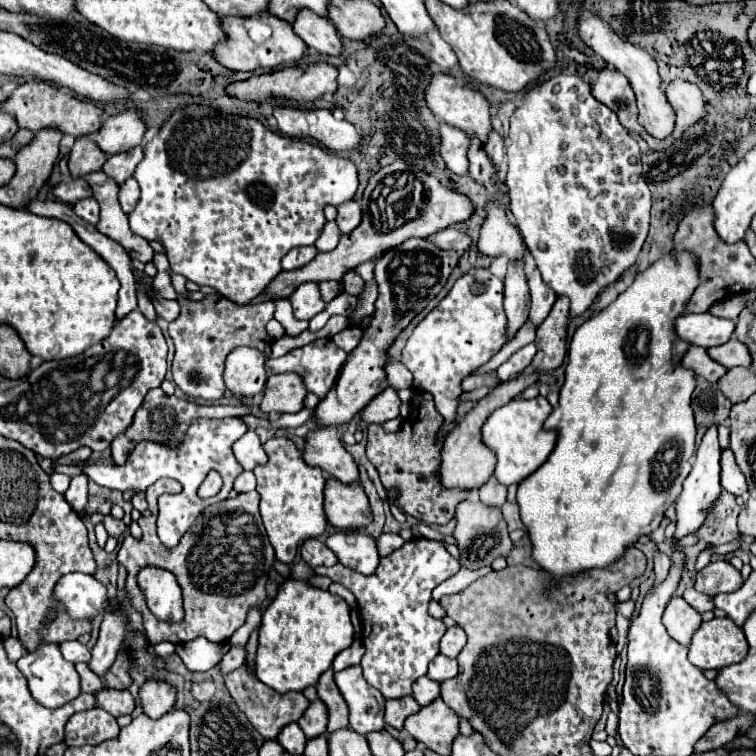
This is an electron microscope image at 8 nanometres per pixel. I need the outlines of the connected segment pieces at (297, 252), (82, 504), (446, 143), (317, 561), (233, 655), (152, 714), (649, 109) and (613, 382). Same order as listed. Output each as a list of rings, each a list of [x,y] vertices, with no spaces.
[[[296,247],[282,259],[282,269],[292,271],[292,269],[298,269],[298,267],[304,267],[316,257],[316,253],[318,253],[316,247]]]
[[[80,473],[80,475],[72,477],[72,483],[70,483],[68,491],[64,493],[64,497],[76,513],[84,513],[88,509],[88,479],[86,479],[86,475]]]
[[[442,123],[442,127],[440,127],[440,135],[442,135],[440,155],[446,161],[446,167],[450,171],[454,171],[456,175],[466,175],[466,171],[468,171],[466,147],[470,147],[468,135],[446,123]]]
[[[320,539],[304,541],[300,553],[302,553],[302,559],[304,559],[310,567],[320,567],[320,565],[330,567],[330,565],[334,565],[334,563],[338,561],[336,555],[334,555]]]
[[[232,647],[228,653],[224,653],[224,657],[222,657],[220,663],[218,663],[220,675],[226,677],[230,671],[242,667],[242,665],[244,665],[244,657],[246,657],[244,647]]]
[[[146,681],[140,687],[138,697],[142,703],[142,711],[150,719],[164,717],[172,709],[172,705],[176,703],[174,687],[170,683],[164,683],[164,681]]]
[[[588,15],[584,19],[578,21],[578,31],[580,31],[580,37],[586,45],[590,45],[602,59],[606,59],[608,65],[612,65],[614,69],[618,69],[632,85],[634,93],[636,93],[636,103],[638,103],[638,109],[640,109],[640,115],[638,115],[638,123],[656,139],[666,139],[674,127],[676,127],[676,113],[672,109],[672,105],[668,103],[668,97],[664,93],[664,87],[662,87],[662,79],[658,75],[658,65],[656,61],[642,49],[642,47],[636,47],[628,41],[622,41],[612,29],[608,23],[604,23],[602,19],[598,19],[596,15]]]
[[[682,253],[676,259],[672,259],[670,255],[664,255],[656,263],[652,263],[644,273],[636,275],[634,283],[624,293],[620,293],[614,303],[610,303],[604,311],[590,317],[584,325],[580,325],[572,337],[570,351],[568,351],[566,383],[560,389],[560,403],[544,423],[544,429],[556,431],[556,435],[558,435],[556,447],[550,453],[548,461],[538,471],[534,471],[530,477],[526,477],[518,485],[518,493],[516,493],[516,501],[520,505],[520,517],[528,529],[528,537],[532,543],[532,561],[536,565],[540,565],[540,569],[552,577],[550,585],[546,587],[546,593],[550,589],[556,589],[564,577],[574,577],[574,575],[580,575],[590,569],[604,569],[604,567],[610,567],[612,563],[616,563],[626,553],[626,549],[632,547],[640,539],[640,535],[654,533],[660,527],[660,521],[662,521],[666,509],[678,499],[678,495],[682,491],[682,481],[688,477],[688,473],[692,469],[690,457],[694,453],[694,439],[696,439],[696,423],[694,423],[694,413],[690,407],[690,397],[696,387],[696,381],[694,381],[694,371],[684,369],[680,365],[680,359],[690,345],[676,337],[674,319],[684,313],[684,305],[692,297],[696,287],[698,287],[696,257],[690,253]]]

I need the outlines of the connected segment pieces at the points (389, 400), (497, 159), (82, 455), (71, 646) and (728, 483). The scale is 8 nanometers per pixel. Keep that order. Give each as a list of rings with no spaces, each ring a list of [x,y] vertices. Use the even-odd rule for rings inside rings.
[[[388,387],[384,389],[380,395],[376,395],[364,409],[362,409],[362,419],[366,423],[382,423],[388,419],[394,419],[400,415],[400,397],[396,393],[396,389]]]
[[[492,131],[490,139],[484,147],[486,147],[486,155],[490,155],[490,159],[494,159],[494,167],[498,167],[498,173],[500,173],[502,159],[504,159],[504,139],[496,131]]]
[[[82,445],[80,449],[76,449],[76,451],[72,451],[72,453],[64,455],[64,457],[60,457],[58,461],[52,462],[52,469],[54,471],[58,464],[68,465],[74,463],[74,461],[86,461],[90,455],[92,455],[92,449],[90,449],[90,447],[86,447],[86,445]]]
[[[64,641],[58,647],[60,647],[64,659],[70,661],[70,663],[78,663],[78,661],[86,661],[88,663],[90,657],[92,657],[90,655],[90,649],[86,645],[78,643],[78,641]]]
[[[726,447],[722,451],[722,487],[726,491],[730,491],[732,495],[744,495],[746,493],[746,479],[740,473],[730,447]]]

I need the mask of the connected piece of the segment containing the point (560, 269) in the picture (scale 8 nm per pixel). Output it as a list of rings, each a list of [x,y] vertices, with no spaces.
[[[556,75],[540,85],[534,85],[532,89],[528,89],[524,93],[526,97],[522,99],[522,103],[518,105],[516,113],[510,119],[510,145],[508,145],[508,175],[506,175],[506,185],[510,189],[510,211],[516,217],[516,225],[522,231],[522,237],[526,241],[526,247],[530,249],[532,257],[536,259],[538,271],[542,273],[544,283],[556,291],[562,297],[570,299],[570,319],[580,317],[598,297],[598,293],[612,285],[616,279],[620,279],[620,275],[624,271],[628,271],[640,249],[642,243],[648,235],[648,223],[650,223],[650,189],[642,177],[642,163],[640,163],[640,147],[638,143],[630,137],[630,133],[620,125],[618,117],[614,111],[610,111],[606,105],[602,105],[592,93],[590,93],[590,85],[582,81],[582,77],[578,75]]]

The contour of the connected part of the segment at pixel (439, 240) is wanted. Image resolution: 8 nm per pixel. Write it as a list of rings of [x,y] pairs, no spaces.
[[[452,227],[442,229],[442,231],[434,233],[434,235],[430,235],[428,239],[432,239],[432,243],[438,245],[438,247],[442,247],[442,249],[464,251],[464,249],[470,247],[470,237],[466,233],[460,233],[456,229],[452,229]]]

